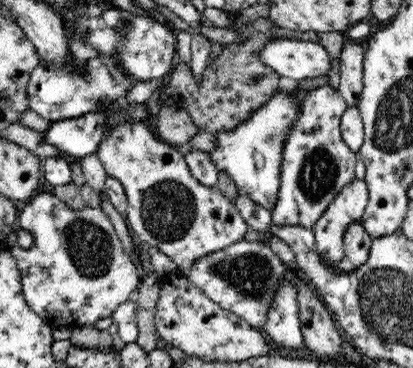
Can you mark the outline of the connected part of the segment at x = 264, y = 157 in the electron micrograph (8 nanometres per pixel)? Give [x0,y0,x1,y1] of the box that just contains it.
[209,89,306,210]

